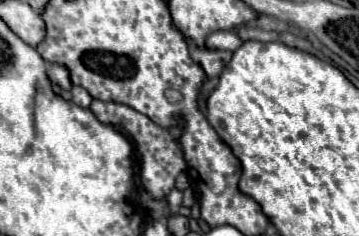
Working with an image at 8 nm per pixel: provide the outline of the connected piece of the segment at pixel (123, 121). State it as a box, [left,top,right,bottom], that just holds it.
[90,100,188,198]

